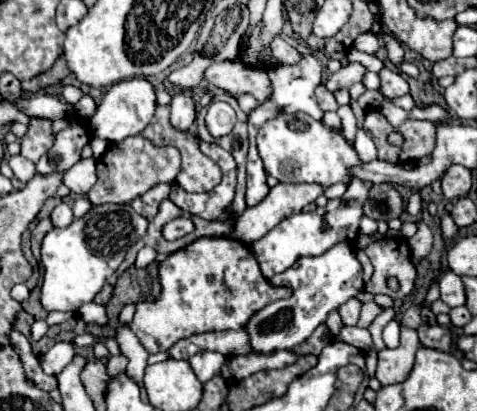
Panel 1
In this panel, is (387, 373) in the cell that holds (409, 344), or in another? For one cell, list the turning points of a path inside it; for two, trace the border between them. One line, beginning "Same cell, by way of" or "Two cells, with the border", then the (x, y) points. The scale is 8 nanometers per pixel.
Same cell, by way of (395, 371)

